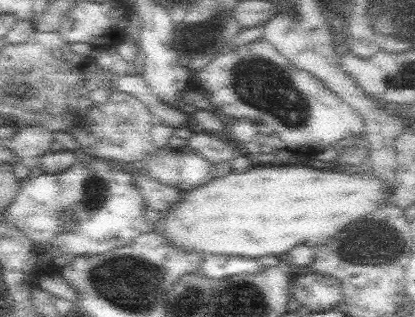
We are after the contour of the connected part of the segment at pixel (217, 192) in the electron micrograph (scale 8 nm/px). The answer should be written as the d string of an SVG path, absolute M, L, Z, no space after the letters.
M270 166L270 168L252 168L245 172L232 171L217 174L212 181L190 191L184 191L182 199L165 210L156 231L163 231L164 236L180 250L200 252L208 255L242 256L258 259L260 256L274 255L284 257L289 250L298 245L326 244L348 224L356 223L366 215L375 212L384 201L390 201L392 194L388 186L374 174L360 174L355 168L346 166Z

